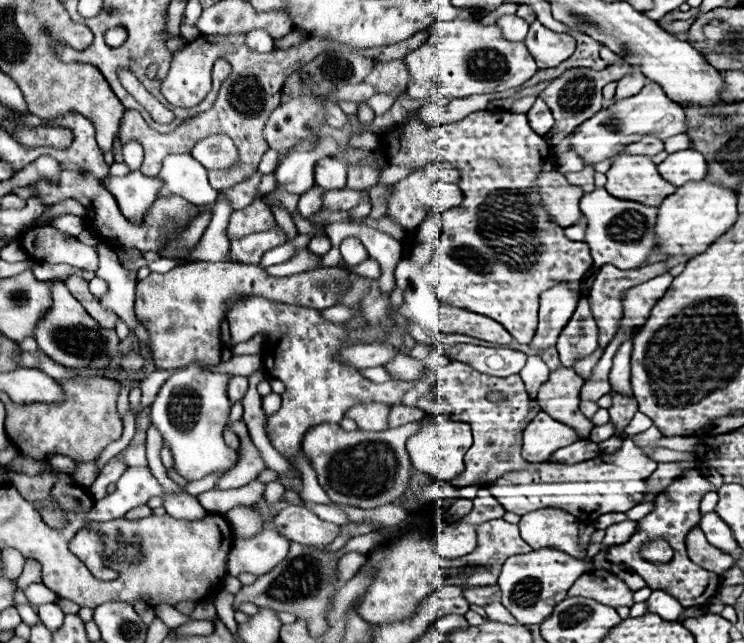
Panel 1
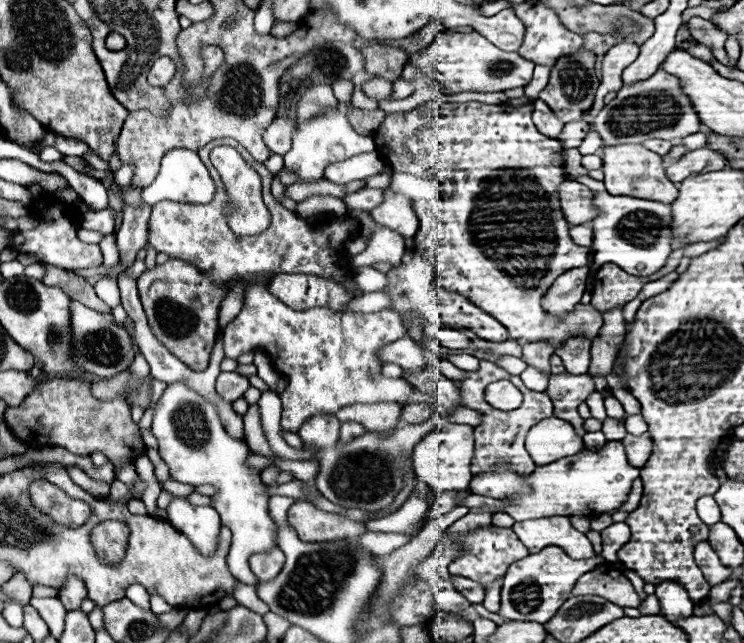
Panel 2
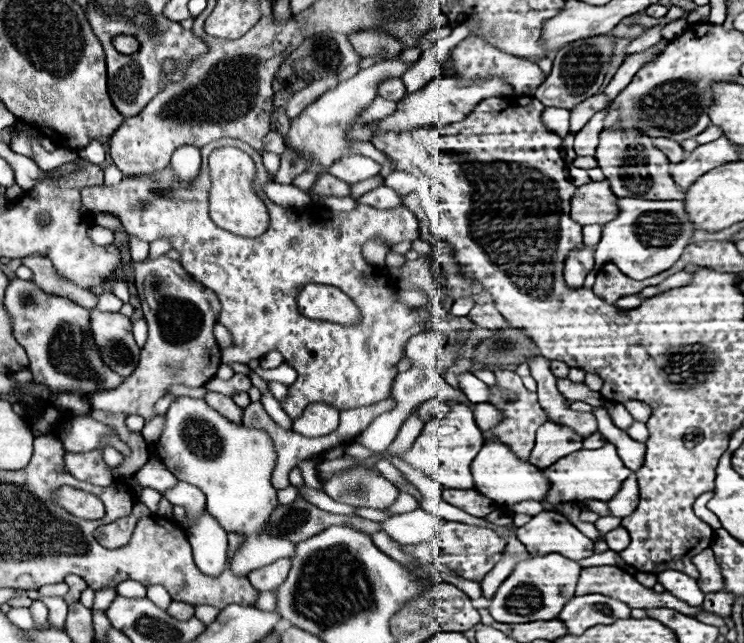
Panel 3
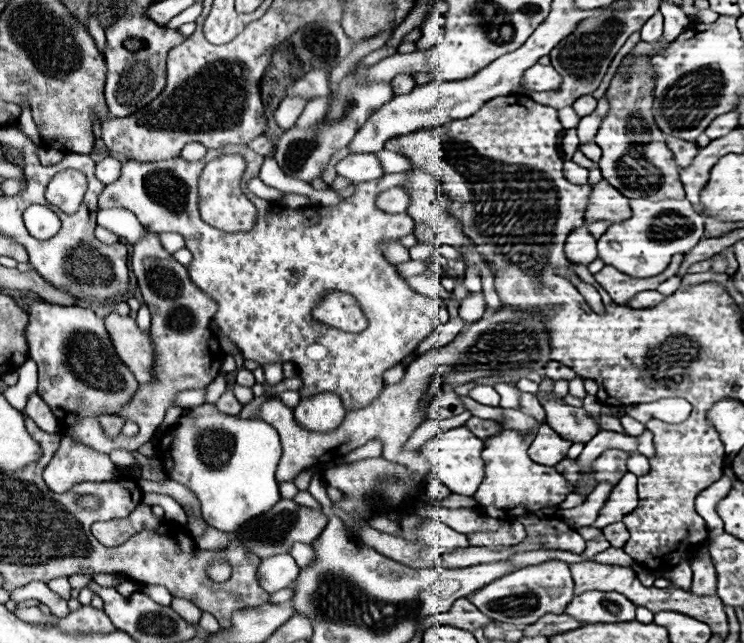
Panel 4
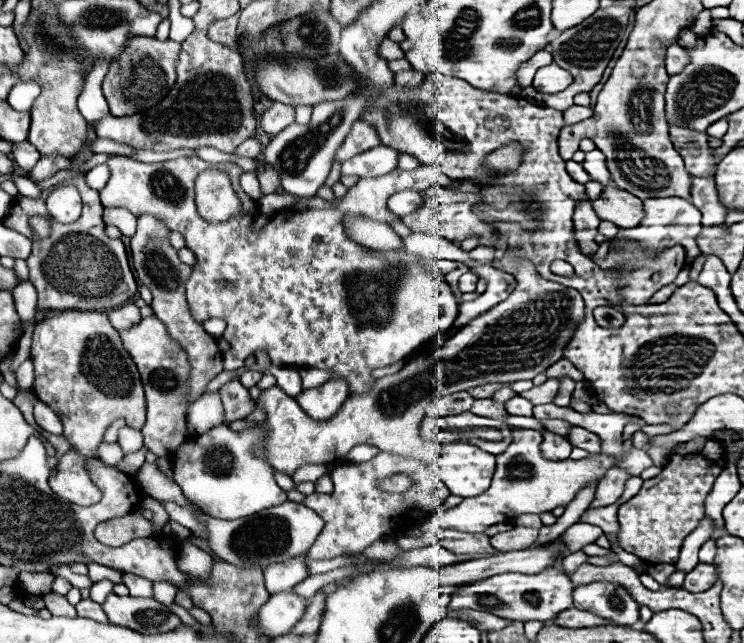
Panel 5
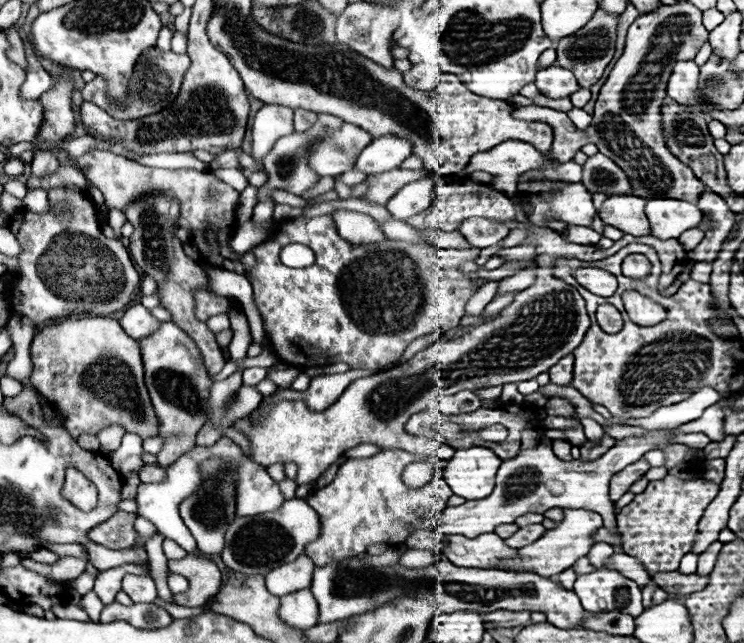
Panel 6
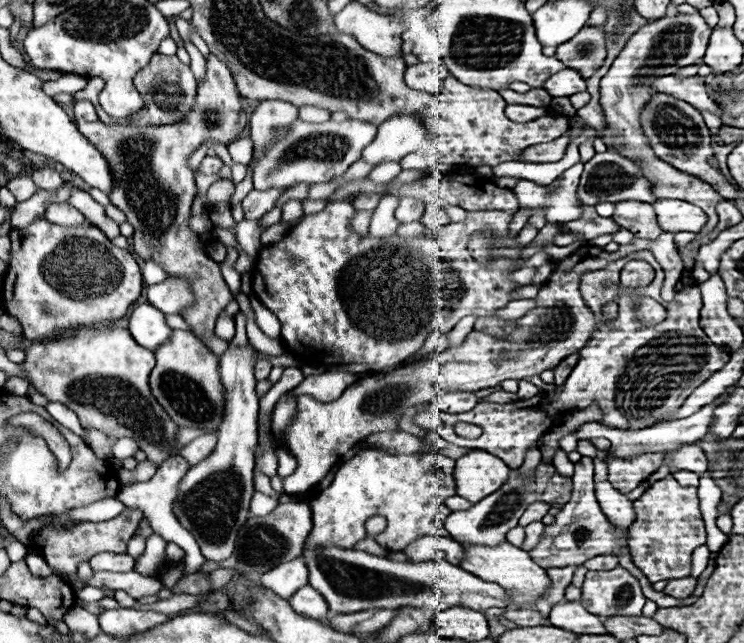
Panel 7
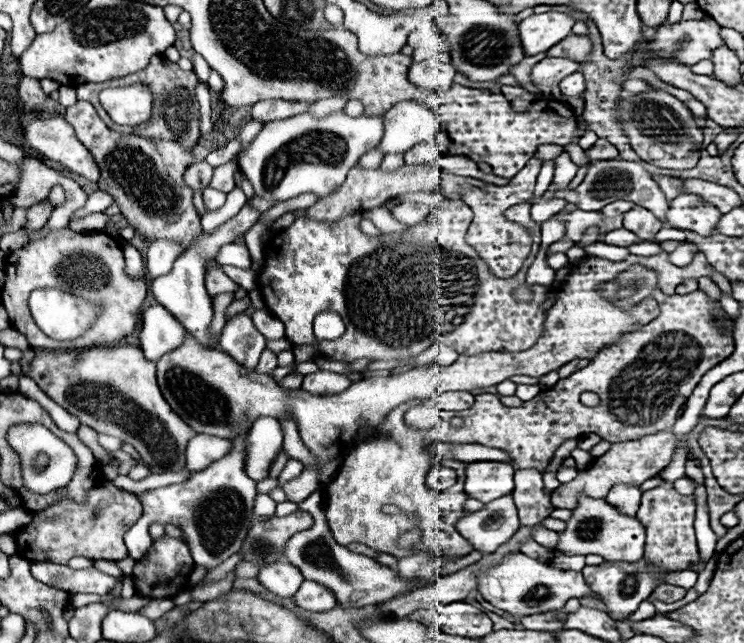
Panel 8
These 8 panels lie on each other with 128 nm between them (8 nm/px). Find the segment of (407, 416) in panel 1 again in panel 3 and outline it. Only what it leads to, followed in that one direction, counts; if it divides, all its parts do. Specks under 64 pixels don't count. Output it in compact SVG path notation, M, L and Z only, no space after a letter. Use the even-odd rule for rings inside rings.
M432 398L424 404L420 404L420 418L424 422L428 422L430 416L440 418L440 416L446 416L448 412L450 412L450 404L446 400L440 400L440 398Z

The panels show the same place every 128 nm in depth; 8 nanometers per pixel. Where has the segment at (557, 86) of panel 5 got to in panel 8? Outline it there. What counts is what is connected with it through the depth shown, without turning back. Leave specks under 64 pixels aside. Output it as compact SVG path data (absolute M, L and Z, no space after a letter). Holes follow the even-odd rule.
M574 72L572 76L566 76L560 82L560 92L564 96L580 96L584 92L584 76L582 76L582 72Z

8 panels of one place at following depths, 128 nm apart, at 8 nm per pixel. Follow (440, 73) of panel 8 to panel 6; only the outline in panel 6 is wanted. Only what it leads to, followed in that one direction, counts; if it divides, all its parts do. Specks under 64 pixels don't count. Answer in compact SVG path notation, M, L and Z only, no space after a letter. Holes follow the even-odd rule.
M414 64L408 72L404 72L404 82L416 90L436 90L440 78L438 68L430 68L426 64Z

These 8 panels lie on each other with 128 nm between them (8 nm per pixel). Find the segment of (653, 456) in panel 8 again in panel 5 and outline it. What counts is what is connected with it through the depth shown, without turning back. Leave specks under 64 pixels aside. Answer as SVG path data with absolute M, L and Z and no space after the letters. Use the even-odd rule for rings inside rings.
M610 468L604 476L604 480L600 480L598 490L596 490L596 498L592 500L590 508L600 508L600 506L608 506L614 504L622 492L624 492L624 484L626 480L632 478L632 474L628 474L622 468Z

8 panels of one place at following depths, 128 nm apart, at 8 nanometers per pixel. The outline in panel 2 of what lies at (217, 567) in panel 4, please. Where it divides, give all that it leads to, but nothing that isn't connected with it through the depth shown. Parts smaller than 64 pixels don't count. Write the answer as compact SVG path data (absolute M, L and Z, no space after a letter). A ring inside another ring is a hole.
M172 496L172 504L168 506L170 524L188 536L194 548L202 556L214 556L218 532L220 532L220 516L210 506L190 506L186 498Z

